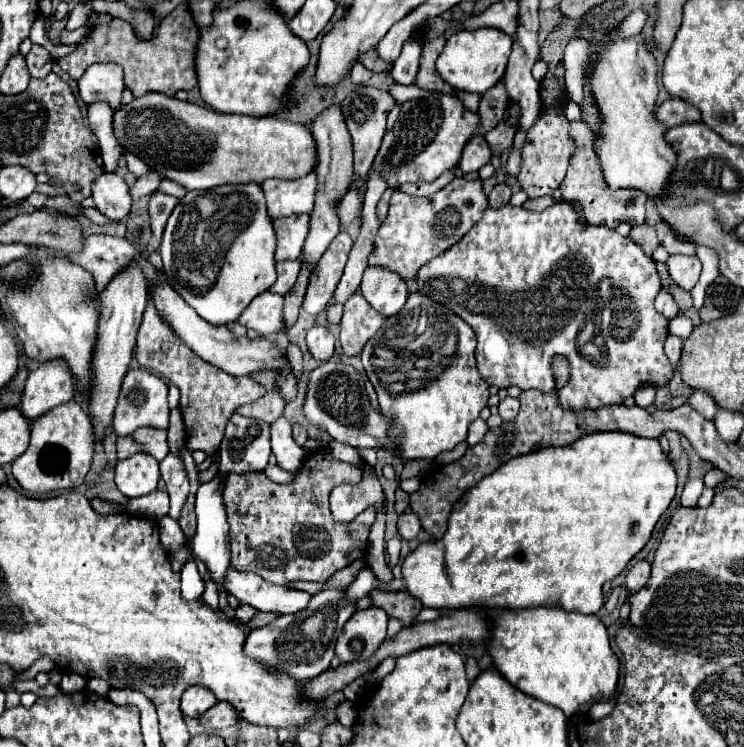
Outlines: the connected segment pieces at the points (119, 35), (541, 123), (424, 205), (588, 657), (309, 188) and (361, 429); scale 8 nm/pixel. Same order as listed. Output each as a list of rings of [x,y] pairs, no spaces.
[[[182,2],[162,20],[158,32],[152,38],[138,38],[132,22],[114,18],[110,24],[94,26],[88,38],[80,44],[80,50],[64,58],[58,58],[58,64],[74,80],[78,80],[84,74],[84,70],[96,62],[120,64],[124,68],[124,84],[132,90],[134,96],[142,96],[144,92],[162,92],[166,96],[174,96],[176,90],[192,90],[196,86],[192,64],[196,40],[196,22],[190,14],[188,4]]]
[[[544,112],[538,116],[534,126],[526,134],[526,144],[522,150],[522,170],[518,174],[520,188],[528,194],[528,198],[552,196],[554,190],[566,176],[568,160],[576,152],[576,144],[568,134],[568,120],[562,112]]]
[[[454,178],[442,190],[426,198],[394,192],[388,216],[376,236],[376,244],[370,254],[370,266],[392,270],[404,280],[414,278],[420,266],[424,266],[434,256],[446,252],[464,234],[468,234],[470,228],[482,218],[486,208],[488,198],[482,190],[480,180]]]
[[[528,608],[524,612],[506,612],[506,610],[492,610],[488,616],[494,622],[490,654],[494,658],[496,668],[504,672],[504,678],[526,692],[532,698],[542,700],[554,708],[560,708],[568,718],[586,714],[600,696],[608,700],[616,692],[618,676],[620,676],[620,660],[610,646],[610,638],[606,626],[594,614],[580,614],[580,612],[564,612],[558,608]]]
[[[316,170],[296,180],[266,180],[262,182],[264,194],[268,196],[268,214],[272,218],[292,216],[300,212],[312,212],[318,188]]]
[[[338,360],[322,362],[308,374],[308,392],[304,398],[304,418],[312,422],[312,426],[328,432],[334,440],[360,446],[360,448],[376,448],[386,446],[392,452],[392,444],[388,444],[388,420],[382,414],[376,414],[370,406],[370,400],[364,392],[364,380],[354,366],[342,364]]]

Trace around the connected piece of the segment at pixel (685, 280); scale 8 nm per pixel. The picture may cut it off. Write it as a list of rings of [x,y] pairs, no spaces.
[[[682,254],[670,256],[666,266],[670,270],[672,280],[684,290],[692,290],[696,286],[700,278],[700,270],[702,270],[702,264],[696,256],[682,256]]]

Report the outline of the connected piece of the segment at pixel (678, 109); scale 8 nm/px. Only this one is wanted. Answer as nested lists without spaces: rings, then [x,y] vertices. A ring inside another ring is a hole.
[[[668,98],[666,102],[660,104],[660,108],[656,110],[656,118],[670,130],[674,126],[680,124],[692,124],[692,122],[702,122],[700,110],[688,106],[684,100],[676,100],[676,98]]]

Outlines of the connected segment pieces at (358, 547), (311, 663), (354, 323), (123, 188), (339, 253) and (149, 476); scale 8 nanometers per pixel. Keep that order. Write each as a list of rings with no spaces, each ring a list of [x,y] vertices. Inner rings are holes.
[[[328,450],[308,454],[290,486],[274,484],[264,472],[228,474],[222,498],[230,524],[232,566],[260,574],[268,584],[278,586],[294,582],[324,584],[334,572],[364,558],[376,508],[368,506],[352,522],[336,522],[328,506],[330,492],[336,486],[356,486],[362,476],[364,470],[360,466],[334,460]]]
[[[326,588],[312,598],[312,604],[308,604],[308,608],[278,616],[268,626],[252,630],[244,642],[244,654],[252,660],[258,660],[272,674],[282,672],[298,682],[316,678],[330,668],[336,638],[340,636],[342,626],[354,614],[354,604],[344,604],[342,596],[344,588]]]
[[[352,294],[344,302],[344,316],[340,322],[340,344],[346,356],[360,356],[364,344],[382,328],[384,316],[380,316],[362,294]]]
[[[102,172],[92,182],[94,206],[112,220],[124,220],[132,210],[132,200],[126,182],[110,172]]]
[[[340,232],[332,240],[328,250],[320,258],[318,266],[310,274],[310,282],[308,282],[308,290],[306,290],[306,298],[304,298],[306,312],[320,314],[326,308],[328,300],[332,298],[332,294],[342,278],[350,248],[352,248],[352,240],[346,232]]]
[[[136,454],[116,464],[116,486],[128,498],[138,498],[156,490],[160,472],[158,462],[148,454]]]

